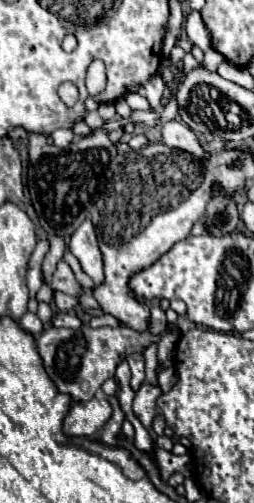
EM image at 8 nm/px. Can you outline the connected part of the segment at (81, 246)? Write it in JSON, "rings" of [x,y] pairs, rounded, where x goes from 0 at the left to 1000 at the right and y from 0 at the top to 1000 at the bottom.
{"rings":[[[331,437],[299,461],[276,473],[268,485],[276,501],[307,513],[323,537],[370,557],[370,565],[402,565],[409,561],[409,533],[402,533],[402,501],[386,493],[386,477],[378,477],[378,461],[354,437]]]}

